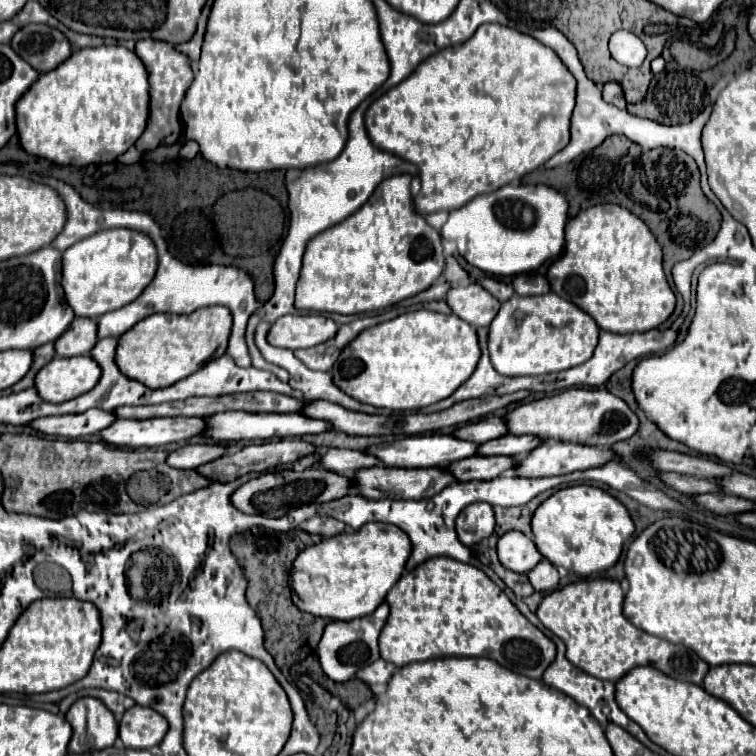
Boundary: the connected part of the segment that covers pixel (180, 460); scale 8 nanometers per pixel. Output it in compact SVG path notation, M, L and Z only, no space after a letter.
M188 444L178 450L168 452L166 464L180 470L192 470L196 466L206 464L212 458L220 458L226 450L218 444Z

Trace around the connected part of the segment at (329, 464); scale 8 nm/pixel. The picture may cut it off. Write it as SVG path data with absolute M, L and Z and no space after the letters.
M330 448L320 456L320 466L328 468L330 472L340 472L340 476L352 476L360 468L380 466L372 456L366 456L356 450L342 450L342 448Z

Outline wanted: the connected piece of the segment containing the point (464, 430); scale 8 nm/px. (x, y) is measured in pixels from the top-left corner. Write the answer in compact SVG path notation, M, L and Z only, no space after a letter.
M490 414L490 416L478 420L474 424L462 426L462 428L458 428L454 432L454 436L462 438L462 440L470 440L474 444L484 444L484 442L500 438L504 434L508 434L508 428L506 428L506 424L504 424L500 414Z

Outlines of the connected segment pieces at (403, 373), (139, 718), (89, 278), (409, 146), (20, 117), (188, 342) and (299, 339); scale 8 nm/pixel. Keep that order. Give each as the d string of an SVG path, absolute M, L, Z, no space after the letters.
M430 310L406 312L394 320L362 330L330 370L334 384L362 404L388 410L418 410L454 392L480 358L476 328L458 316Z
M134 706L126 710L126 714L120 720L120 732L126 748L154 748L162 742L164 734L168 732L168 722L162 718L156 710L146 706Z
M100 230L62 252L62 290L76 316L98 318L136 300L156 274L156 246L136 230Z
M484 24L464 44L444 48L444 50L428 56L426 60L422 60L422 64L418 64L414 74L410 74L406 80L402 80L402 84L390 88L384 96L374 100L364 114L364 124L366 124L372 144L378 150L390 152L390 154L400 156L402 160L418 166L422 190L420 190L420 198L414 198L414 210L424 216L424 214L438 212L438 210L456 210L456 208L464 206L468 200L472 200L474 196L494 192L494 190L510 184L512 180L522 178L524 174L542 166L546 160L550 160L554 156L554 152L560 152L560 148L564 148L570 142L570 116L572 116L574 104L576 104L576 80L552 48L540 44L532 36L526 36L518 30L512 30L512 28L506 28L500 24Z
M124 46L74 50L58 68L40 74L26 96L16 104L16 128L22 150L60 166L88 166L114 162L144 132L148 120L148 74L138 56Z
M224 306L200 308L188 316L150 314L118 338L116 362L120 372L148 388L172 386L178 380L200 370L208 360L226 352L232 330L232 314Z
M282 316L278 318L270 330L266 340L272 346L298 350L312 348L314 344L322 344L338 332L338 326L324 316Z

